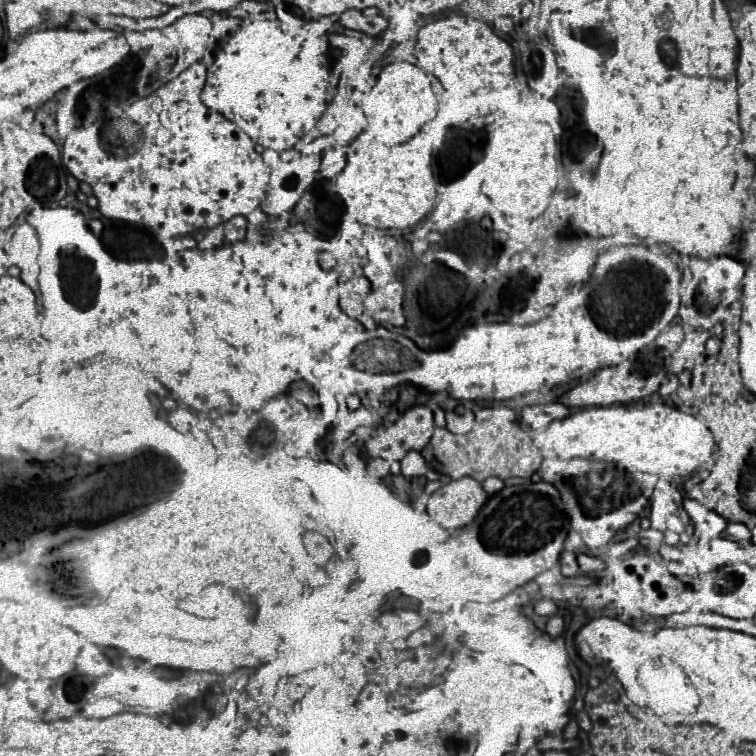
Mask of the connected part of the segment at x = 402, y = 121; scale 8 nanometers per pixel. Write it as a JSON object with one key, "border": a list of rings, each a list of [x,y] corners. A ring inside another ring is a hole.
{"border":[[[392,61],[386,65],[380,71],[374,87],[364,95],[360,103],[360,109],[368,119],[368,131],[372,131],[374,137],[386,145],[400,145],[414,137],[420,127],[436,115],[436,107],[438,103],[432,93],[428,75],[424,69],[408,61]]]}

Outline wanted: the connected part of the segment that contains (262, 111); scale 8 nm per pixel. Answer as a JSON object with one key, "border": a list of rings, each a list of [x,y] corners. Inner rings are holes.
{"border":[[[258,19],[258,21],[242,21],[232,23],[228,27],[234,27],[228,37],[224,39],[224,47],[214,57],[214,61],[208,65],[208,79],[202,89],[202,103],[222,113],[228,121],[236,123],[254,143],[284,151],[294,147],[306,133],[310,133],[316,127],[318,117],[326,109],[326,91],[328,91],[328,79],[330,69],[326,63],[326,41],[324,37],[300,33],[290,35],[280,29],[278,21]]]}

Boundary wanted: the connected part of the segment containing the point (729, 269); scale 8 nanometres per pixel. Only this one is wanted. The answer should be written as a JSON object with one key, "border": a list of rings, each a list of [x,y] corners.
{"border":[[[692,257],[690,259],[690,271],[692,271],[692,281],[688,283],[686,291],[682,293],[682,307],[680,307],[678,315],[686,325],[710,331],[716,323],[722,321],[720,309],[730,305],[728,293],[738,289],[744,267],[738,261],[728,259],[728,257],[716,257],[716,259]]]}

